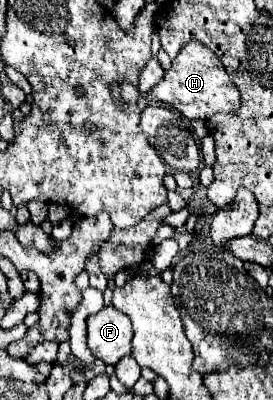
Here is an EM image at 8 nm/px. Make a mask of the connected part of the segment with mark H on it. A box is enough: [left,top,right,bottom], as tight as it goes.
[150,42,240,120]

